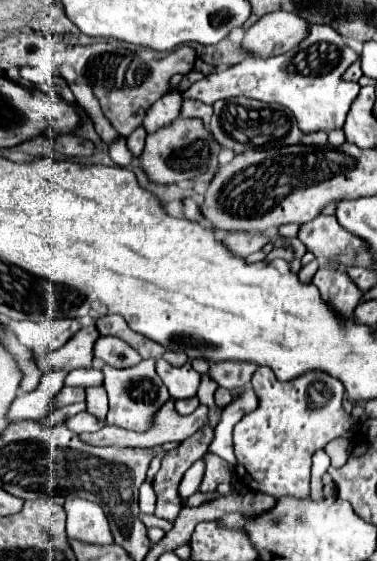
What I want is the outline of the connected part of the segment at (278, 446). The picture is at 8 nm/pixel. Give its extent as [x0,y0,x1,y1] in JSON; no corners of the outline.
[233,366,361,500]

